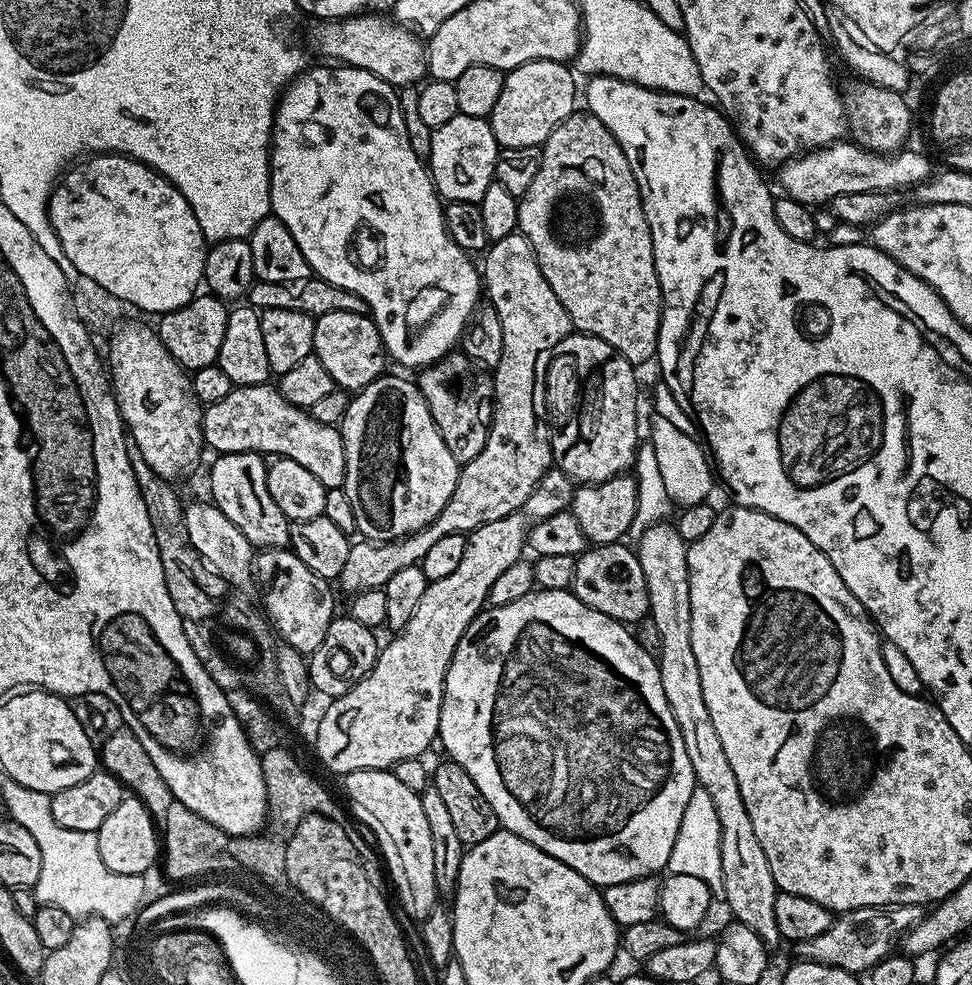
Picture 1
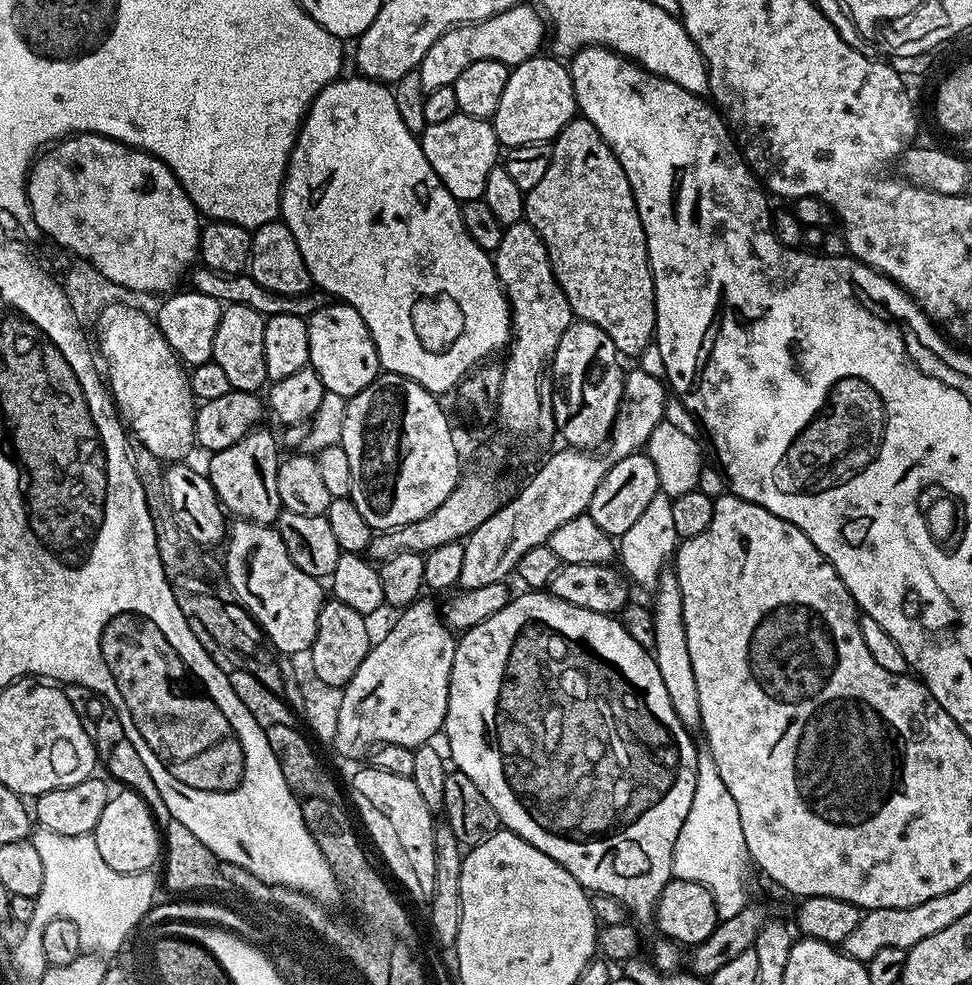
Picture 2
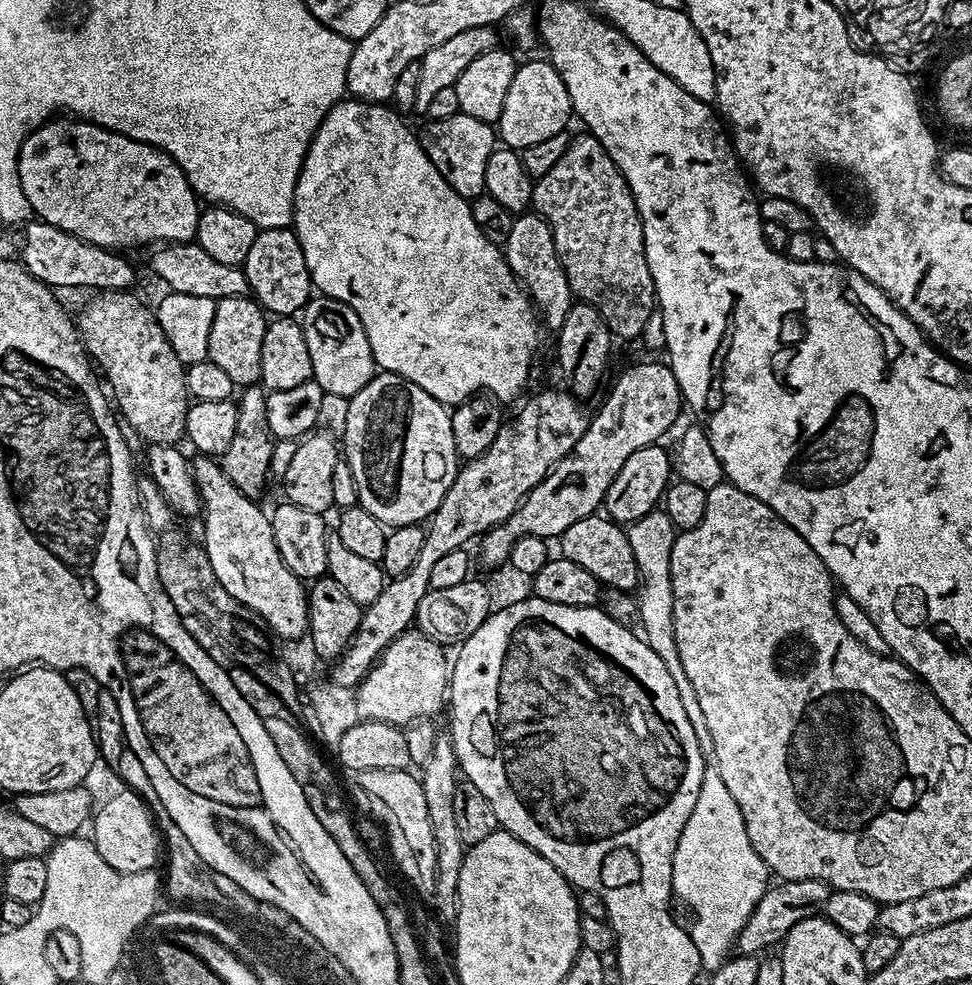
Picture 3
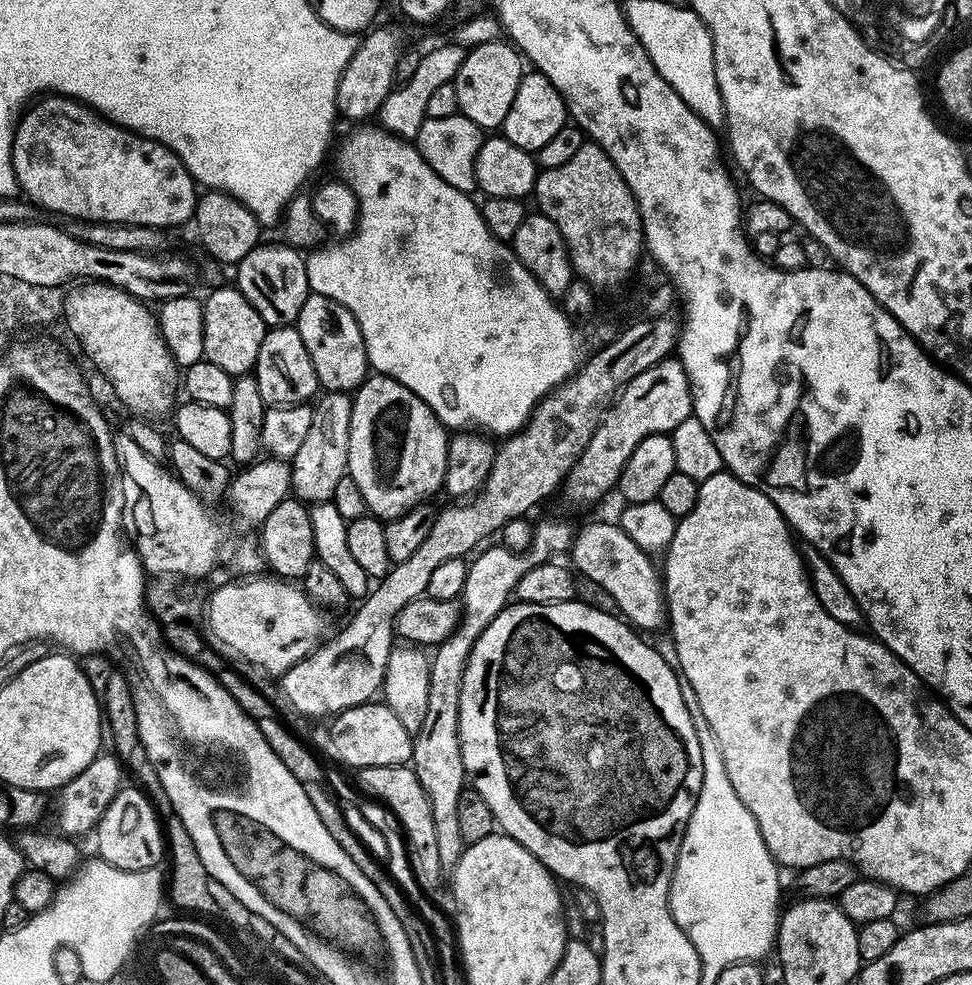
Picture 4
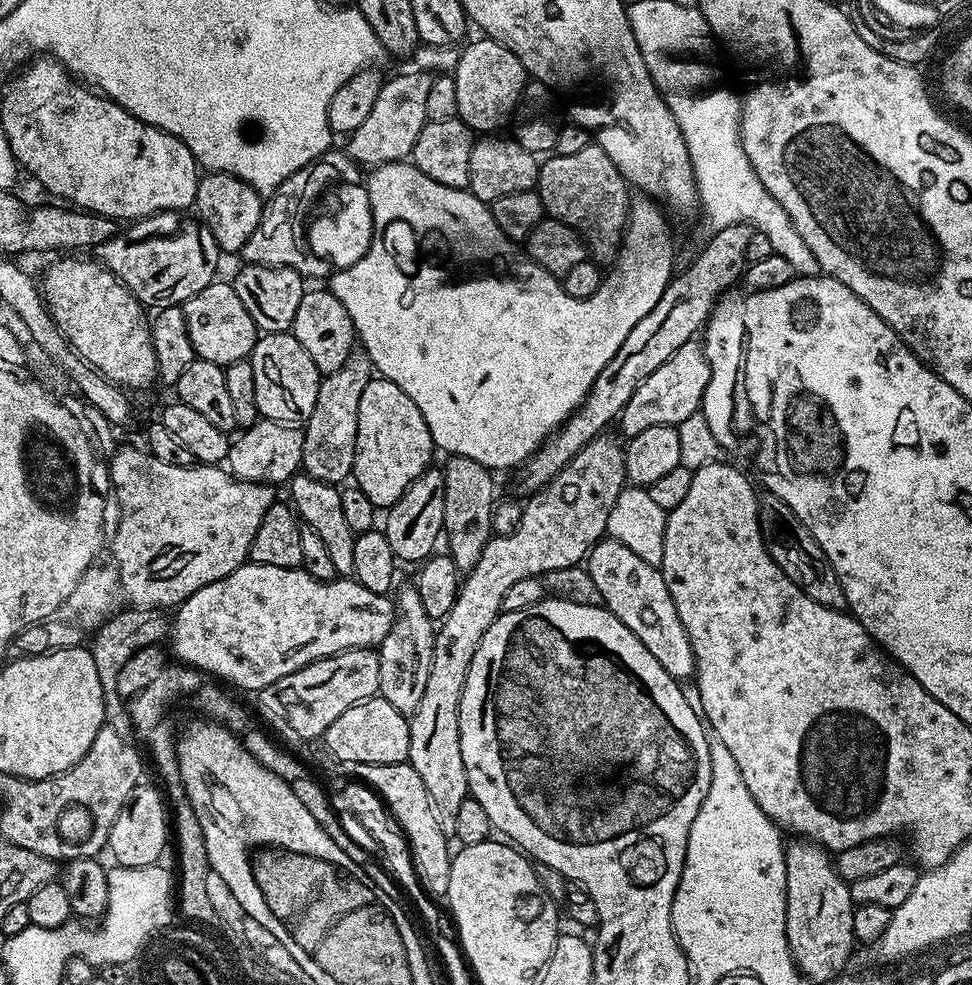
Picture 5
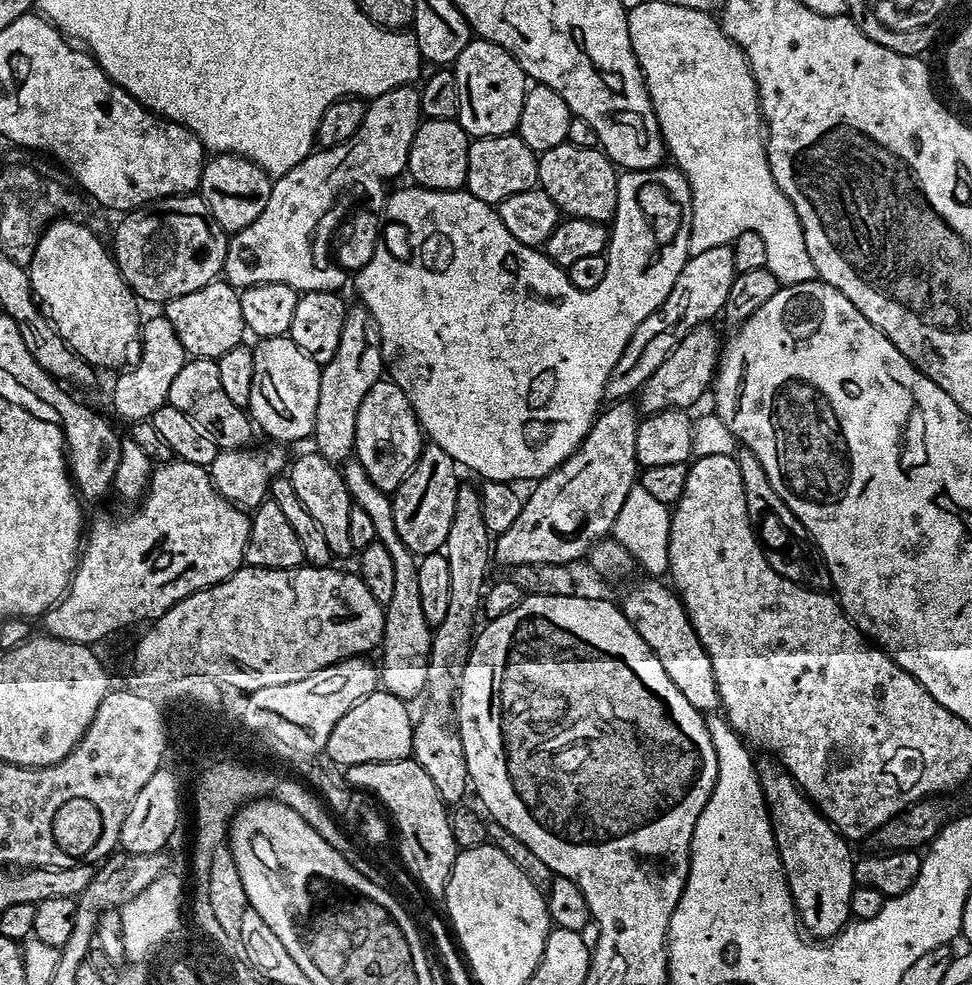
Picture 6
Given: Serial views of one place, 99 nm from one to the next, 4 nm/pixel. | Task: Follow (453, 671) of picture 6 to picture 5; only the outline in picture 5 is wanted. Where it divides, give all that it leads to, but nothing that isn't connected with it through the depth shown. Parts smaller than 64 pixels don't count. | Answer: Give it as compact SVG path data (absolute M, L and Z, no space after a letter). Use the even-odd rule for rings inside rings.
M448 456L442 464L444 485L446 486L446 510L444 511L444 531L447 555L452 557L454 566L461 574L471 572L482 558L482 550L486 542L492 539L492 509L498 503L496 484L492 481L493 469L482 466L482 462L474 462L474 458Z

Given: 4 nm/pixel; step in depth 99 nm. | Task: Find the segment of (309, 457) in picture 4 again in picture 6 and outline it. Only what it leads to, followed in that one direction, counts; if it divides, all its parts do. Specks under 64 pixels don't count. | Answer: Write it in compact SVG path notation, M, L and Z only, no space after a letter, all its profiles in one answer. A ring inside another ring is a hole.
M363 306L355 307L349 307L344 313L342 338L338 341L338 350L334 350L334 358L330 358L330 362L320 369L318 410L312 427L312 436L316 440L315 451L337 466L343 465L353 455L358 406L362 398L370 394L370 386L377 384L385 371L384 359L380 353L380 335L374 318Z

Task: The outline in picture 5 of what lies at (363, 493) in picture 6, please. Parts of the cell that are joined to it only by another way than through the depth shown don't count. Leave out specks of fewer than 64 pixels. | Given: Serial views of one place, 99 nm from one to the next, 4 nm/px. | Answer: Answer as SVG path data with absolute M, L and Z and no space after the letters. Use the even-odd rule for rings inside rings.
M408 584L394 598L396 618L388 636L378 645L379 695L400 713L410 716L426 690L426 681L433 662L435 623L426 614L421 595L415 585Z

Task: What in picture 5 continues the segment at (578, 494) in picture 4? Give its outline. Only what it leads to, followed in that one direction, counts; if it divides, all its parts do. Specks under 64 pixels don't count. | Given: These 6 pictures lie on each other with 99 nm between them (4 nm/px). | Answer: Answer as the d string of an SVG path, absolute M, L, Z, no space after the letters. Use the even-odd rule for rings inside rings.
M699 339L688 340L638 390L634 390L630 402L620 411L618 425L625 432L625 437L631 438L642 434L642 430L650 430L650 426L670 426L685 422L686 418L701 411L706 386L710 382L710 362L704 353L704 345Z

